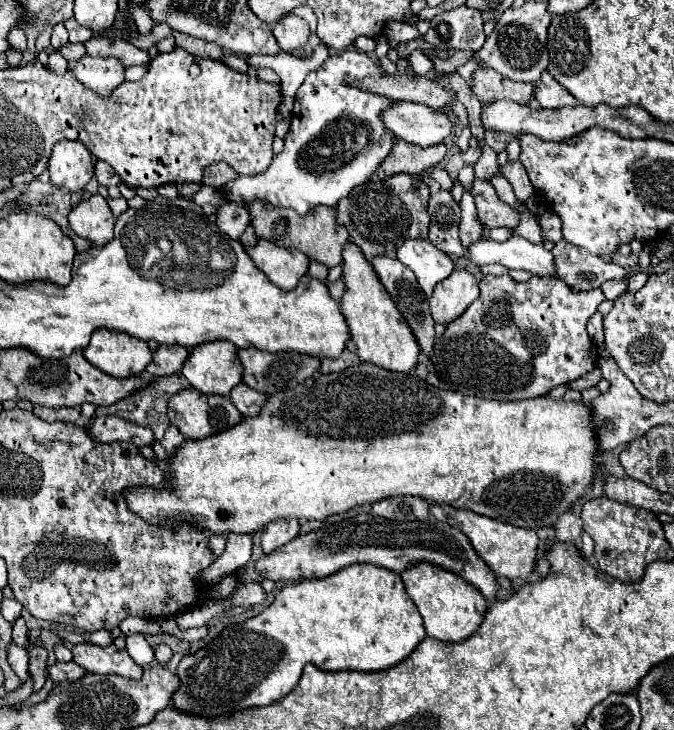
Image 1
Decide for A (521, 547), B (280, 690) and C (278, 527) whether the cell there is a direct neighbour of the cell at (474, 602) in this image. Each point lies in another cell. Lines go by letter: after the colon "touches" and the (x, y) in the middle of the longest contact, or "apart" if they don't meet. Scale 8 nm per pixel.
A: apart
B: touches (414, 604)
C: apart

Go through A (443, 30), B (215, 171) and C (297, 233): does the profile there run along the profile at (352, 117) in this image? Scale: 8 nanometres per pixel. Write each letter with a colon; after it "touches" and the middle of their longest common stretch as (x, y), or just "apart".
A: apart
B: touches (228, 182)
C: touches (291, 207)

